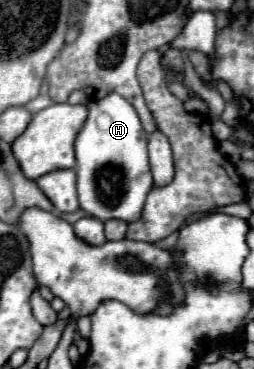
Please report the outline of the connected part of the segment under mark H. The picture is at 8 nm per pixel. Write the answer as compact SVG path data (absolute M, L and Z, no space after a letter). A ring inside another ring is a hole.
M118 93L88 103L88 119L76 137L76 177L80 207L100 219L122 219L126 223L140 217L148 191L154 187L148 165L148 135L134 107Z

